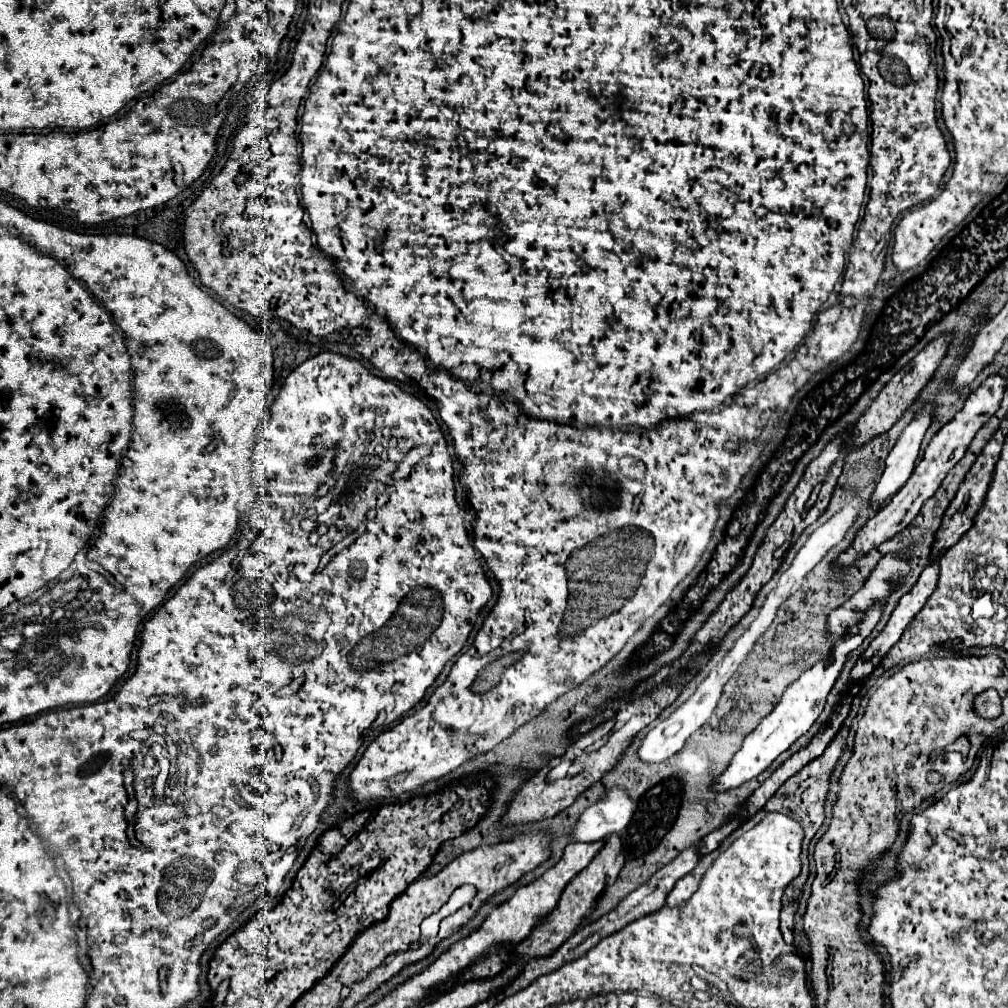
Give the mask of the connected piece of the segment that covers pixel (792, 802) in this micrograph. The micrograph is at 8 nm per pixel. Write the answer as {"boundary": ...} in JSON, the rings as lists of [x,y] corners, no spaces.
{"boundary":[[[849,719],[843,723],[843,727],[839,729],[839,733],[835,735],[835,739],[829,743],[829,747],[825,749],[825,753],[821,757],[817,757],[815,761],[811,761],[809,765],[805,765],[797,775],[793,775],[791,779],[787,779],[783,783],[783,787],[775,793],[773,799],[767,801],[767,805],[751,819],[751,827],[755,825],[755,819],[757,817],[763,817],[765,811],[779,811],[779,813],[785,813],[789,815],[791,819],[795,819],[797,823],[803,825],[803,831],[805,831],[805,839],[803,839],[803,851],[807,851],[807,845],[811,843],[813,835],[819,831],[819,827],[823,825],[823,819],[825,819],[825,799],[829,795],[829,779],[831,779],[831,773],[835,769],[835,765],[839,763],[841,755],[843,755],[843,749],[845,749],[845,741],[847,741],[847,735],[849,735]]]}

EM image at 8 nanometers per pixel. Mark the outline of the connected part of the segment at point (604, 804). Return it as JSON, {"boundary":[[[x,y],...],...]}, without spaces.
{"boundary":[[[611,789],[601,801],[593,803],[581,815],[579,823],[573,829],[575,841],[595,843],[605,839],[611,833],[619,833],[631,821],[635,805],[631,803],[625,789]]]}

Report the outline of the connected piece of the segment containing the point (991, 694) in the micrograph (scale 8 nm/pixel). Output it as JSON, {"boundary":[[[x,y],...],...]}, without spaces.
{"boundary":[[[987,689],[975,699],[975,711],[983,719],[995,719],[995,715],[1001,713],[1001,697],[995,689]]]}

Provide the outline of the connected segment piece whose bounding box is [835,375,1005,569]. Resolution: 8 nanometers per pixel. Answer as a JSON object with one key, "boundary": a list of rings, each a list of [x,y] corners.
{"boundary":[[[991,375],[987,377],[965,401],[965,407],[955,415],[953,421],[949,421],[941,431],[935,433],[935,437],[931,439],[931,443],[925,449],[923,461],[915,467],[913,475],[909,477],[909,481],[903,485],[903,489],[891,499],[889,505],[885,505],[883,509],[877,511],[877,515],[873,519],[867,521],[867,525],[863,529],[859,529],[853,545],[849,551],[845,551],[839,557],[839,563],[835,563],[835,567],[843,569],[847,565],[851,565],[851,559],[855,559],[855,555],[863,555],[863,551],[871,551],[871,547],[891,539],[895,533],[903,531],[919,513],[921,505],[939,489],[941,481],[945,479],[945,475],[949,473],[949,469],[953,469],[953,465],[957,465],[961,461],[961,457],[965,455],[969,443],[973,441],[975,433],[989,421],[989,417],[999,409],[1001,405],[1001,397],[1005,391],[1005,379],[999,375]]]}

